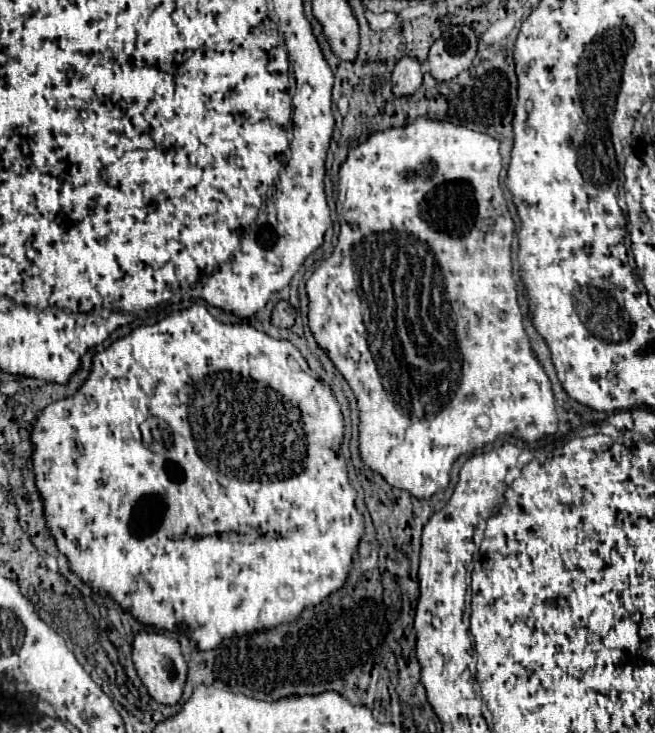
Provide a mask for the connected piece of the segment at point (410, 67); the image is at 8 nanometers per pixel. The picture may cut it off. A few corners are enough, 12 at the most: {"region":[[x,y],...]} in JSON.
{"region":[[403,56],[393,70],[393,92],[413,94],[423,80],[417,58]]}

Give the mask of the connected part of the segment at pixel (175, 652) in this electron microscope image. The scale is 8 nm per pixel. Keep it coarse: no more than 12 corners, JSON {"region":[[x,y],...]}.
{"region":[[137,632],[133,664],[159,704],[179,702],[187,664],[175,638]]}

